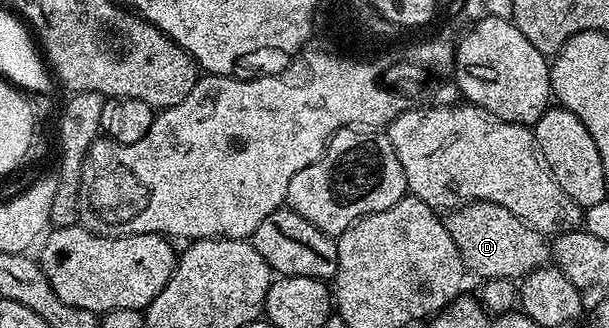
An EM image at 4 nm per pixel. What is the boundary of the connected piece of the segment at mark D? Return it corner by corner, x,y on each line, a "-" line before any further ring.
473,200
462,206
464,208
445,216
445,223
449,238
457,242
457,250
468,273
476,272
483,280
518,281
552,259
548,237
505,210
505,206
484,200

